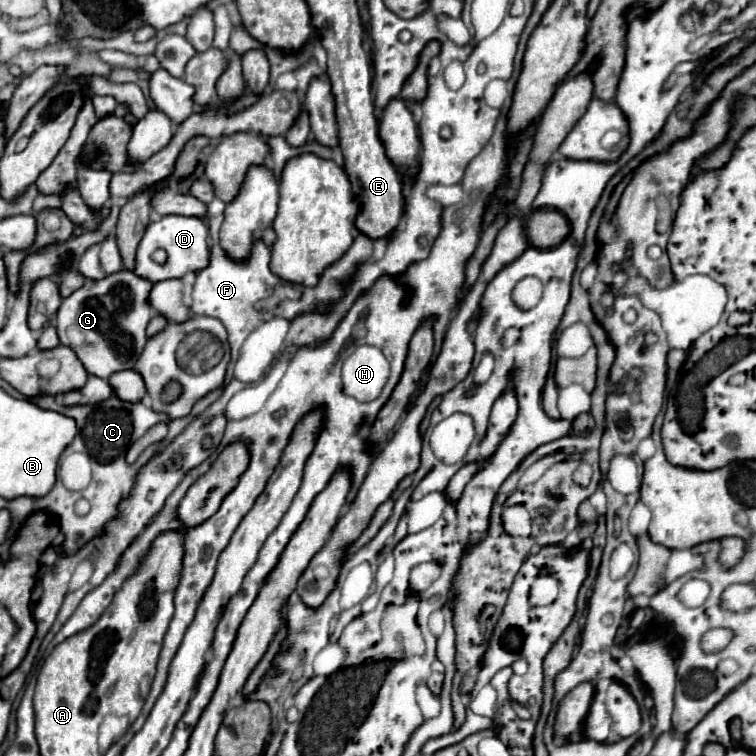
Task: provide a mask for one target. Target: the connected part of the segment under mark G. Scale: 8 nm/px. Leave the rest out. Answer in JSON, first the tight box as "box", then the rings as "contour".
{"box":[56,269,154,379],"contour":[[[122,269],[100,281],[88,279],[84,287],[62,301],[62,307],[56,313],[58,339],[62,345],[76,351],[76,357],[90,375],[108,379],[116,371],[134,369],[140,351],[144,351],[148,341],[146,325],[154,317],[152,307],[146,303],[150,287],[150,281]]]}

